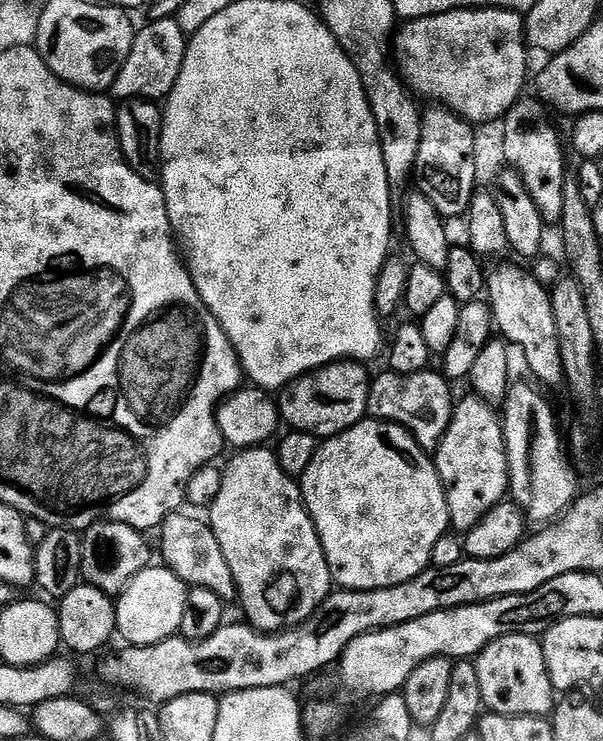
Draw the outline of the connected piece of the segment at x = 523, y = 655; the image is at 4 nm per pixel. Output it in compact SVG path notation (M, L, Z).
M503 636L474 658L483 707L499 716L547 717L554 708L554 689L544 661L544 646L536 636Z

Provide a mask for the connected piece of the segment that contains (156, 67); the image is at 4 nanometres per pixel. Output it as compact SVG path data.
M175 18L148 20L145 25L144 29L141 27L137 31L134 42L130 46L130 54L118 78L111 86L111 95L117 101L163 101L174 90L174 82L178 82L178 74L182 74L182 62L186 58L189 42L189 37L185 36L182 26L178 26Z

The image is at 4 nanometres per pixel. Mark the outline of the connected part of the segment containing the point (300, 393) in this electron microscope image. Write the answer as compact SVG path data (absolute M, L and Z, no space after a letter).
M341 360L339 364L327 364L324 368L315 368L314 371L293 380L278 396L280 419L291 431L309 432L317 438L337 436L350 426L368 416L368 385L370 375L361 363Z

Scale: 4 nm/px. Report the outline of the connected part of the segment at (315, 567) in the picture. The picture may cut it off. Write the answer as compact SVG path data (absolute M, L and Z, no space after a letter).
M261 446L259 448L245 448L237 451L233 456L236 457L228 465L223 465L222 490L218 490L218 498L214 498L210 509L212 532L218 538L218 546L222 546L222 554L230 566L230 574L234 574L238 604L239 607L244 607L245 617L243 616L243 619L257 632L283 632L286 628L293 628L294 625L300 624L303 620L308 620L310 614L314 614L314 610L328 597L328 593L333 591L332 575L328 569L326 554L322 550L322 542L318 538L314 522L304 508L304 502L300 495L300 485L280 468L280 460L276 457L275 451L271 447Z

